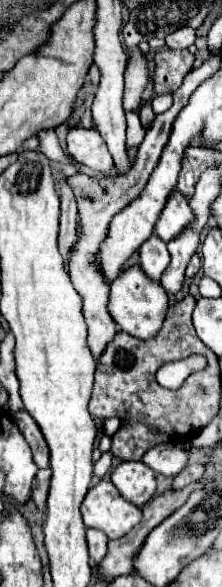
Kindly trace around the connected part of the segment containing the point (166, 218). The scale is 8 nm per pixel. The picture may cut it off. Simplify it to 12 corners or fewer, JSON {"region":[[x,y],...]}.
{"region":[[175,192],[165,204],[155,232],[171,242],[191,226],[189,200]]}

